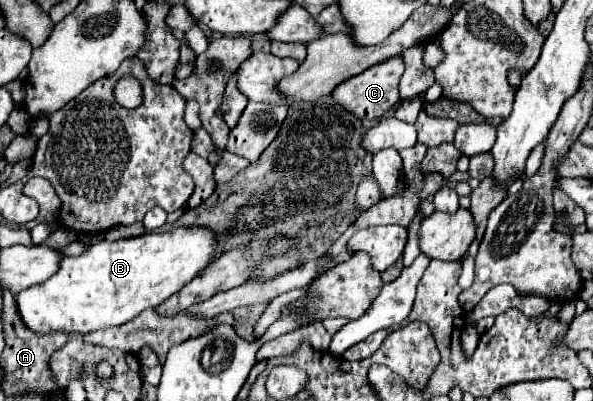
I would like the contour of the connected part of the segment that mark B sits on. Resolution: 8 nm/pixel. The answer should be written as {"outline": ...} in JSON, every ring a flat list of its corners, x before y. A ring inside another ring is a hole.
{"outline":[[179,227,179,229,173,229,173,231,167,231,167,233,145,233,141,237,131,237,131,239,121,239,121,241,99,241,99,243,93,243,89,245,79,257,65,257,61,263,59,263,59,269,53,277,49,277,47,281,39,283,39,285,33,285,21,293,17,293,17,311,19,311,19,317,21,321,25,323,25,327,29,327,33,333,37,335,45,335,45,333,53,333,53,331,63,331,67,335,71,333,91,333,91,331,97,331,97,329,103,329,103,327,117,327,121,323,127,323,131,321,135,315,139,315,141,311,149,309,149,307,157,307,159,303,163,303,167,297,171,297,175,291,179,291,179,287,183,287,183,283,187,283,187,279,199,275,199,271,203,271,203,267,207,267,207,263,211,263,213,255,215,255,215,247,213,243,217,243,217,235,211,235,211,231,203,231,201,227]]}

